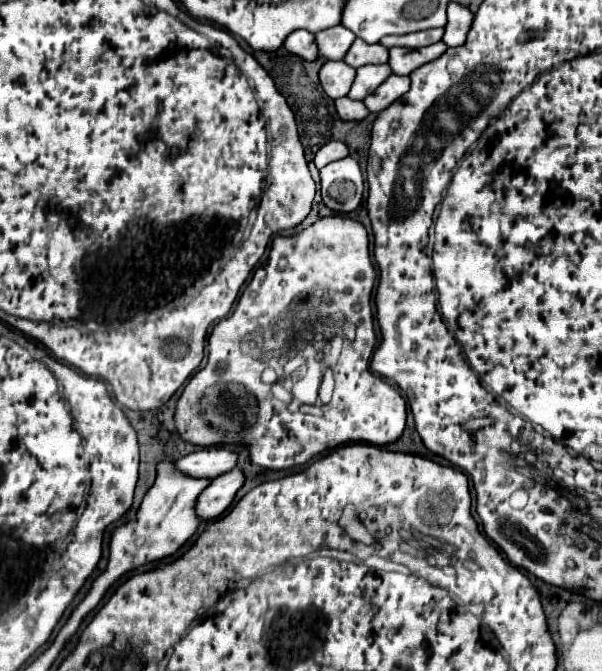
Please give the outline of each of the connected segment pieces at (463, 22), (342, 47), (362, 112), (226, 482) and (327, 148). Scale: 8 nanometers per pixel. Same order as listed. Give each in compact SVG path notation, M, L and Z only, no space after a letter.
M456 2L448 4L448 22L444 28L444 36L442 42L446 42L448 46L462 46L466 40L466 32L470 30L474 14Z
M342 24L332 26L332 28L326 28L326 30L320 30L314 36L316 36L318 52L326 60L342 60L344 54L348 52L348 48L352 46L354 38L356 38L354 32L350 32Z
M348 96L338 98L336 102L336 112L342 120L364 120L368 116L368 110L364 106L364 102L360 100L350 100Z
M232 468L226 474L220 474L210 480L196 500L196 514L202 520L218 518L234 500L238 488L244 484L244 474L240 468Z
M330 140L326 142L318 152L316 152L316 158L314 158L314 164L316 168L324 168L326 164L330 162L336 162L336 160L342 160L348 156L348 148L344 142L338 142L338 140Z

